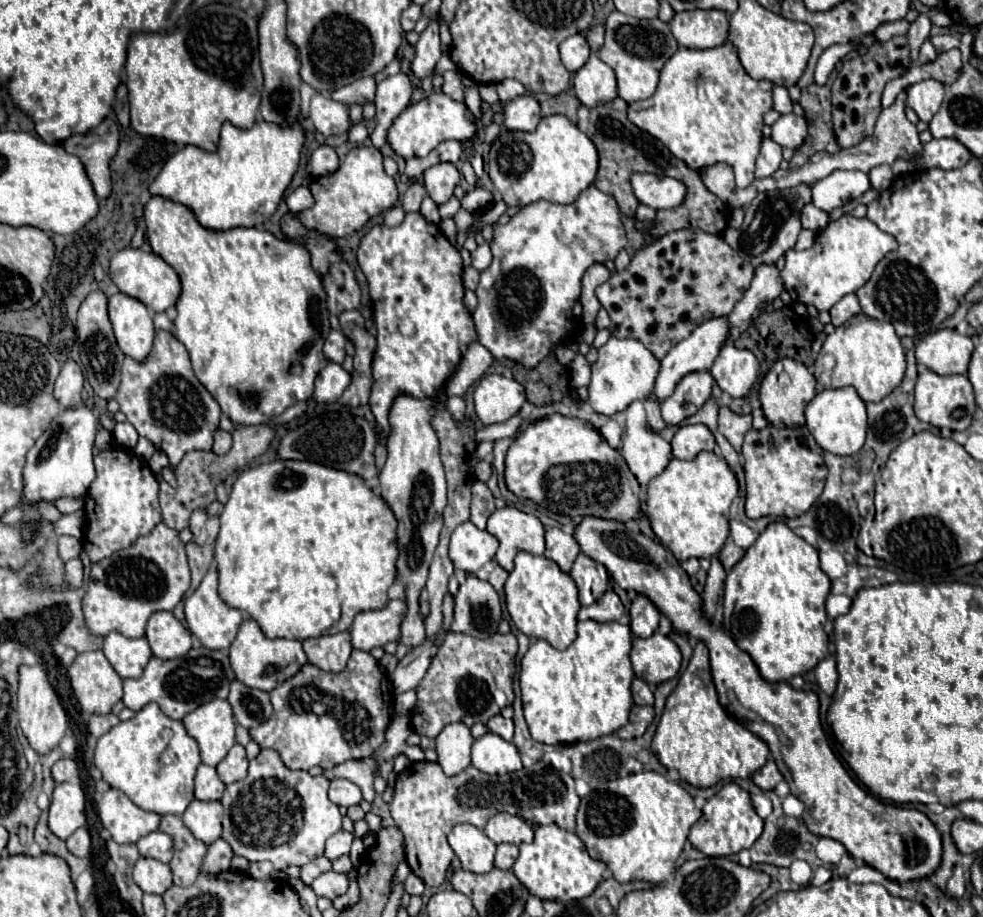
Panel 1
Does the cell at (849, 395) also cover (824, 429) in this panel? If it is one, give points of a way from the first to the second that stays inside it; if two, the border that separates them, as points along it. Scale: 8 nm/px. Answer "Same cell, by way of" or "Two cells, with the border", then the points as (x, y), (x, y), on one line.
Same cell, by way of (840, 405)

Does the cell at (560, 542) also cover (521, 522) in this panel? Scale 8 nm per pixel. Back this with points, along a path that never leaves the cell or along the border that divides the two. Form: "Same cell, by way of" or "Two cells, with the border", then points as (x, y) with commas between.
Two cells, with the border (544, 556), (544, 552), (546, 549), (544, 532), (546, 527)

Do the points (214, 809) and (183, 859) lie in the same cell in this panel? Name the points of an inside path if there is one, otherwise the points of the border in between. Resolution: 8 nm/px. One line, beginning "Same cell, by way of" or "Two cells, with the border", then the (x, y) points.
Two cells, with the border (182, 816), (183, 823), (191, 830), (191, 833), (208, 846)

